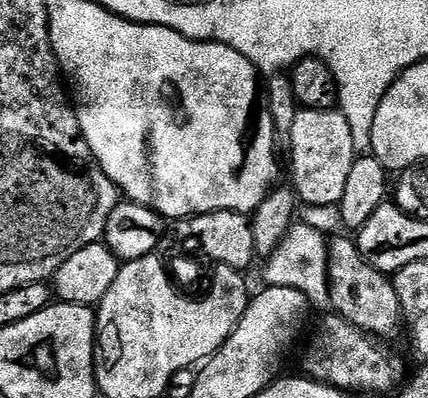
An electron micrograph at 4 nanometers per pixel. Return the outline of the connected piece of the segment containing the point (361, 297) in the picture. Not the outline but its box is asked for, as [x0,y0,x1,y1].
[327,236,405,340]

